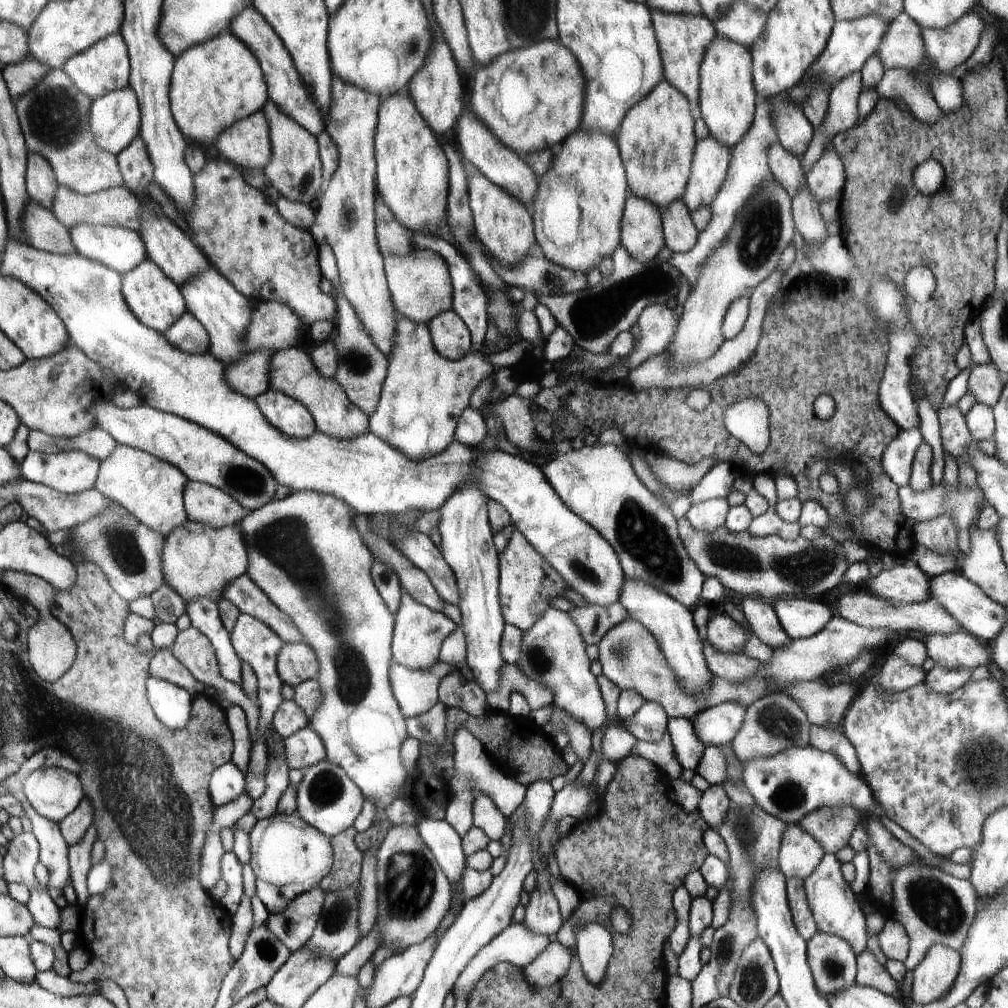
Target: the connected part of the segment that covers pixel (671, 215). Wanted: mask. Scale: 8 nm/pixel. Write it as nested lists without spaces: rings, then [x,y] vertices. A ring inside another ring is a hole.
[[[682,199],[670,202],[662,212],[665,226],[666,248],[671,253],[688,253],[695,246],[699,233],[690,219],[690,213]]]

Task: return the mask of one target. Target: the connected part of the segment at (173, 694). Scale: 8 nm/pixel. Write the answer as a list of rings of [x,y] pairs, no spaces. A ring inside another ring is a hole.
[[[150,676],[148,698],[155,714],[172,730],[185,730],[192,720],[195,697],[182,686]]]

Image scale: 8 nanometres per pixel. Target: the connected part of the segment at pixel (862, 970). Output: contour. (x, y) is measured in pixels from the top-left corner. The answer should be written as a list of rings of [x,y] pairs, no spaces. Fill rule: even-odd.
[[[865,949],[856,957],[856,962],[857,984],[876,988],[886,995],[895,994],[898,984],[887,974],[886,968],[874,958],[872,952]]]

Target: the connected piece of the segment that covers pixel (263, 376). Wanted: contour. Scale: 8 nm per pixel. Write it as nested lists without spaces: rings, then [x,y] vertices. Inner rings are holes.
[[[260,348],[247,353],[238,364],[226,365],[226,378],[232,388],[252,400],[269,390],[270,356],[270,350]]]

